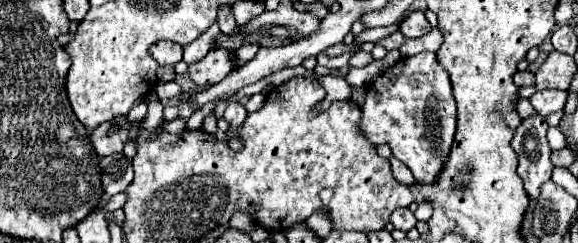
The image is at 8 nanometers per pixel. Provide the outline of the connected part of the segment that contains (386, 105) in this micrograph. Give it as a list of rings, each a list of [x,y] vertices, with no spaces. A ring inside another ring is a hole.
[[[417,53],[399,59],[367,87],[365,105],[361,107],[361,135],[373,145],[387,143],[393,155],[403,161],[417,181],[433,183],[449,155],[457,109],[451,93],[447,71],[437,63],[435,53]]]

